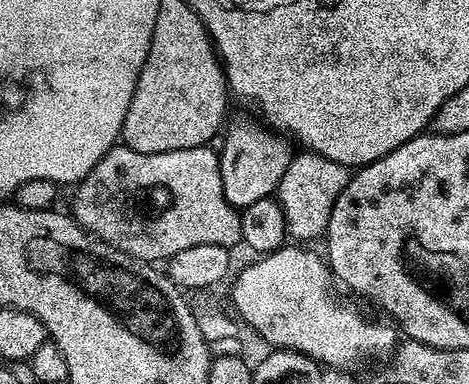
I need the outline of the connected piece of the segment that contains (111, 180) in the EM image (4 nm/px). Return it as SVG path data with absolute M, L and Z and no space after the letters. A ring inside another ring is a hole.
M116 145L88 172L86 178L73 188L74 219L85 231L102 239L109 247L115 247L125 255L143 261L169 260L170 256L180 253L180 249L192 249L192 245L220 245L237 248L242 243L242 217L239 208L232 206L224 197L224 185L218 164L219 152L213 146L176 149L168 153L136 153L125 145ZM149 187L163 187L170 194L170 208L162 211L154 220L141 215L134 204L134 198Z

